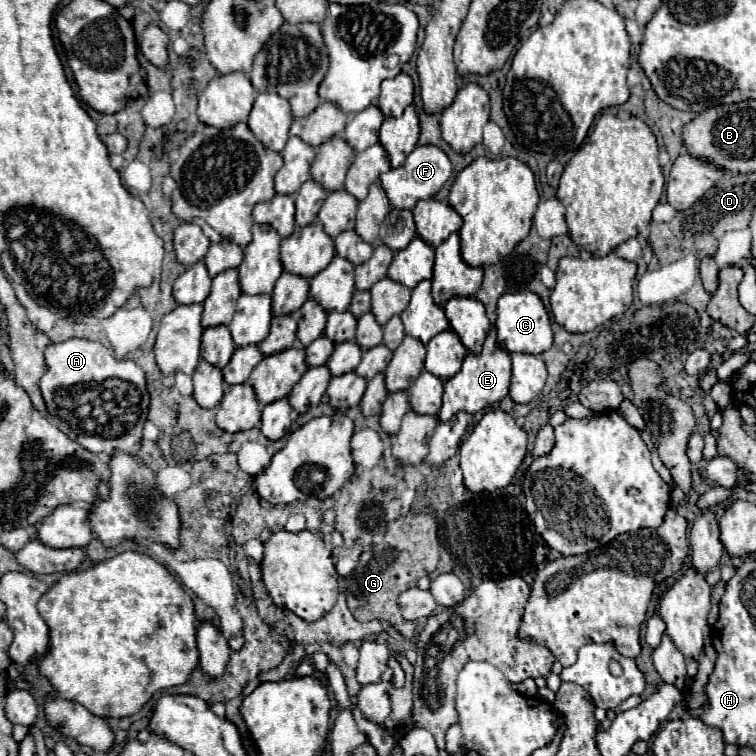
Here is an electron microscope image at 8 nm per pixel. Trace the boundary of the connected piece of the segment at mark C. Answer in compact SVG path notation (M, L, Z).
M517 292L517 294L503 294L497 304L497 320L495 320L495 330L497 330L497 344L507 350L509 354L513 352L523 352L523 354L543 354L545 350L551 348L553 344L553 332L549 324L549 314L537 298L537 294L529 292Z

